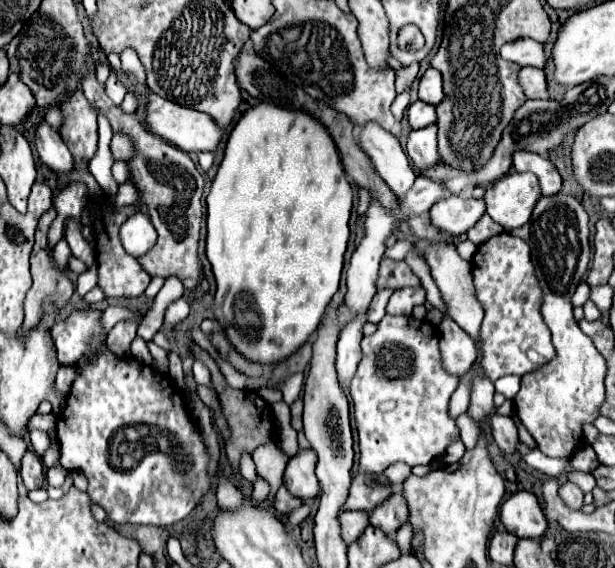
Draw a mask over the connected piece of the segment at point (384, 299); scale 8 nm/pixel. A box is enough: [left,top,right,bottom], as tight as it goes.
[368,289,394,323]

